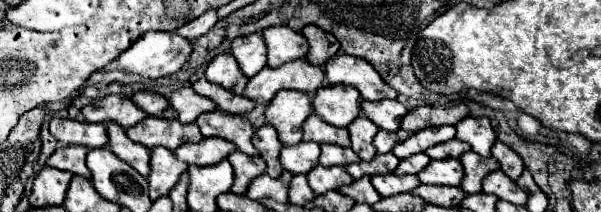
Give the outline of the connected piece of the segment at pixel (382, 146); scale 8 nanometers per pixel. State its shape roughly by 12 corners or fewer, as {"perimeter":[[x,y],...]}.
{"perimeter":[[398,129],[396,133],[378,131],[374,147],[378,153],[390,153],[392,147],[412,133]]}

